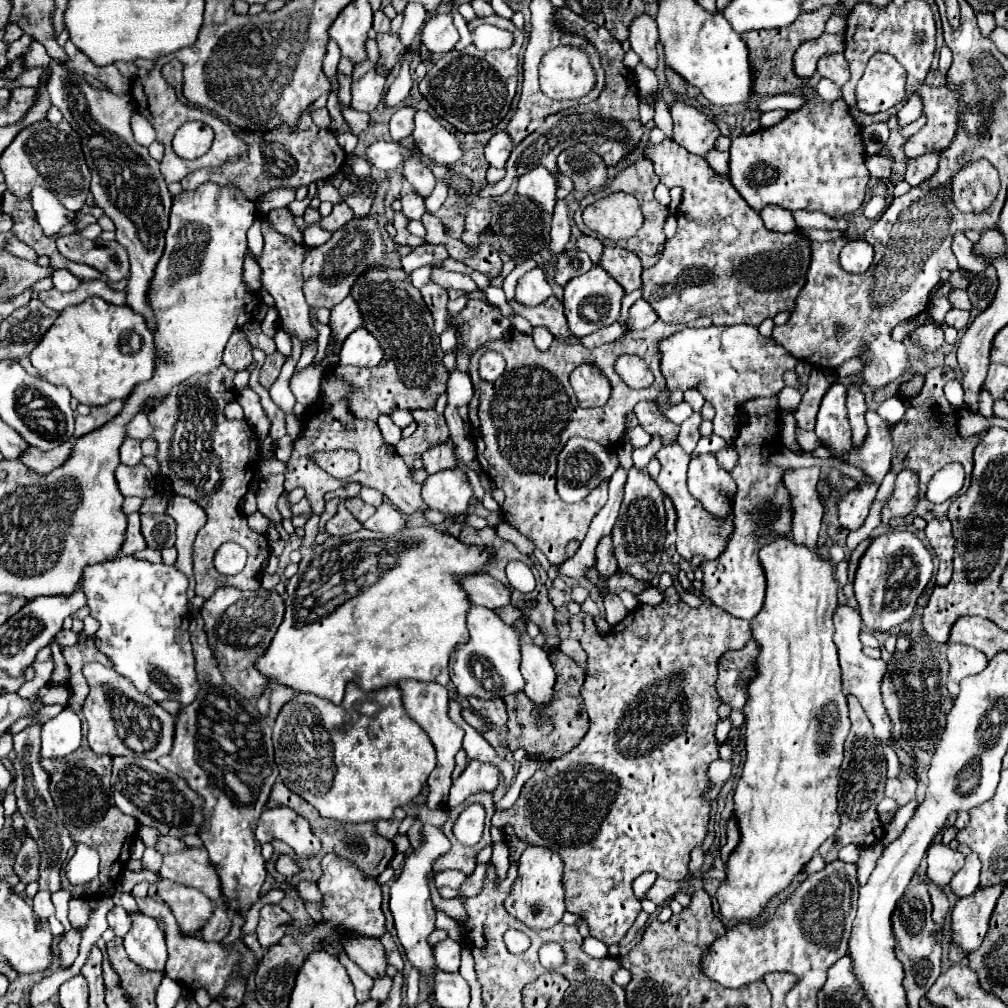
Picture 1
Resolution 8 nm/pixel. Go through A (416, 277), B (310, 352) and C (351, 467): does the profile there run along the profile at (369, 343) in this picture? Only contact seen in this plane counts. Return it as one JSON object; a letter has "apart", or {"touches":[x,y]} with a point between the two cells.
{"A":"apart","B":"apart","C":"apart"}

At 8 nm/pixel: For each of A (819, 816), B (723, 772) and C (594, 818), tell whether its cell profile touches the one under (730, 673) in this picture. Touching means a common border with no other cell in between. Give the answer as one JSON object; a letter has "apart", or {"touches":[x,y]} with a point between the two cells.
{"A":{"touches":[756,668]},"B":"apart","C":{"touches":[718,663]}}

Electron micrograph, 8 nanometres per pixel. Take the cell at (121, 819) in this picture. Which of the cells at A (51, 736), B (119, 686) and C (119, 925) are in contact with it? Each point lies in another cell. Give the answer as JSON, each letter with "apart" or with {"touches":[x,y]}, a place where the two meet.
{"A":{"touches":[70,753]},"B":{"touches":[97,752]},"C":"apart"}

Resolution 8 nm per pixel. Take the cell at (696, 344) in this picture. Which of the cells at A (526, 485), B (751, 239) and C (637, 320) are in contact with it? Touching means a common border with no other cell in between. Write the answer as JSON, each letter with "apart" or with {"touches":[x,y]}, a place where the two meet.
{"A":{"touches":[660,358]},"B":{"touches":[736,324]},"C":"apart"}

